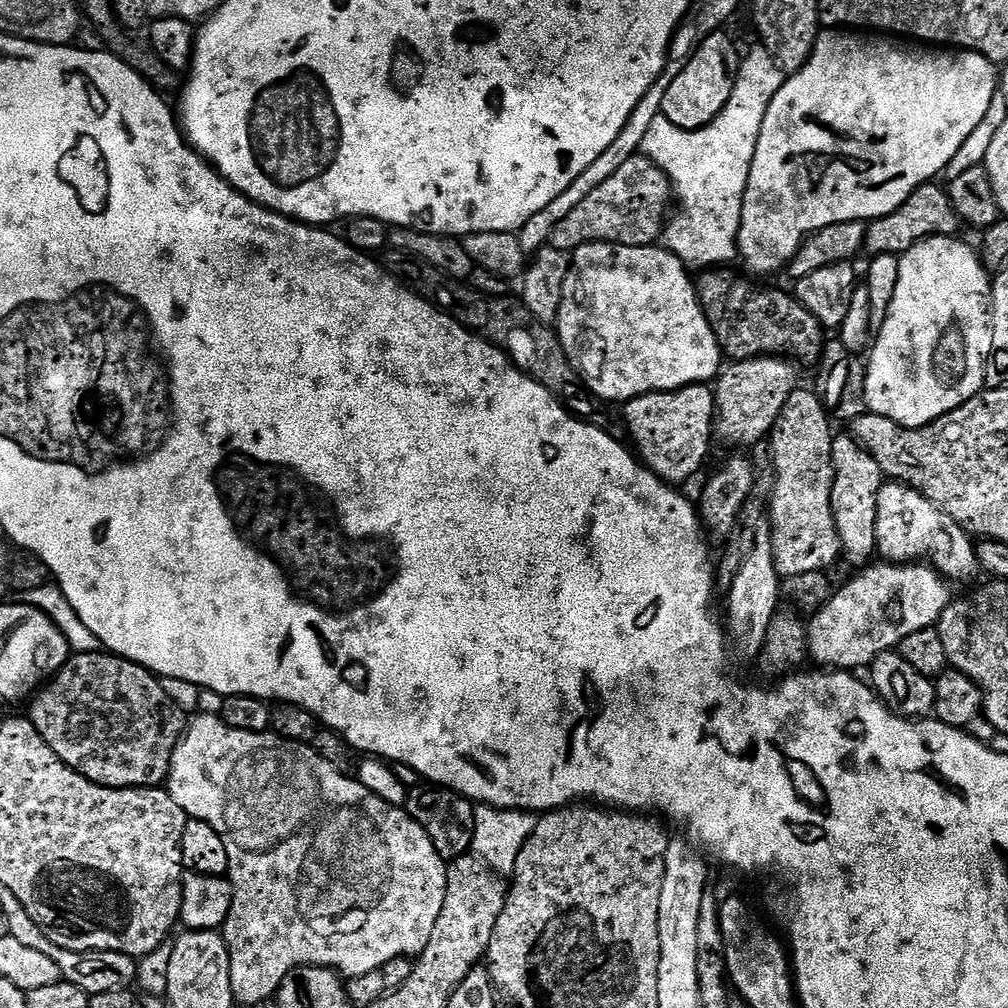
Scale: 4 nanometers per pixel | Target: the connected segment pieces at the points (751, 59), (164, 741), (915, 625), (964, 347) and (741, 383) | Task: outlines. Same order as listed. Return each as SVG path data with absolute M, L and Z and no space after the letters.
M763 43L756 44L748 54L746 52L743 55L734 90L731 91L726 106L719 112L714 122L698 130L682 130L674 126L674 122L670 122L664 115L660 115L654 118L650 130L646 130L646 138L642 138L640 152L649 156L668 175L668 181L672 183L672 195L678 205L675 209L676 217L674 212L671 219L665 223L662 233L663 247L676 255L686 266L697 264L697 269L700 270L724 266L732 262L728 260L737 259L736 235L740 233L744 192L748 189L748 175L754 162L754 150L758 146L762 122L765 121L770 102L774 100L774 96L788 77L768 48Z
M107 650L77 652L69 655L68 661L63 664L59 672L31 697L28 706L27 719L32 721L38 734L42 734L46 746L50 746L50 750L54 750L54 754L58 754L58 758L66 766L70 766L90 782L101 784L103 788L155 788L163 785L168 778L174 750L179 746L186 731L186 713L171 700L169 694L166 694L161 684L161 677L149 672L140 664L135 664L133 660L127 660L124 656L116 656Z
M879 562L873 563L871 566L865 567L861 576L856 576L849 582L845 588L837 587L832 593L830 602L826 607L820 609L807 621L808 625L808 655L814 661L817 660L817 665L820 666L835 666L840 670L860 670L863 666L871 665L872 660L878 654L895 649L902 642L902 638L906 638L906 634L914 634L914 630L922 630L923 628L931 628L939 621L941 614L946 610L946 606L950 603L950 595L948 596L949 585L946 583L943 575L937 572L935 568L924 562Z
M931 236L928 240L918 242L909 252L900 256L900 273L898 274L898 286L894 289L894 298L888 307L886 322L875 333L870 345L870 351L866 356L866 398L868 399L868 411L877 412L894 422L898 422L907 428L921 428L931 420L937 420L939 416L945 416L962 406L970 398L974 398L985 387L984 366L986 357L992 350L992 326L990 323L990 309L992 306L992 281L989 269L984 267L980 253L972 248L966 241L956 236Z
M755 356L752 360L737 360L721 371L714 384L716 415L714 432L728 444L751 446L765 439L776 424L786 398L796 391L797 365L779 356Z

